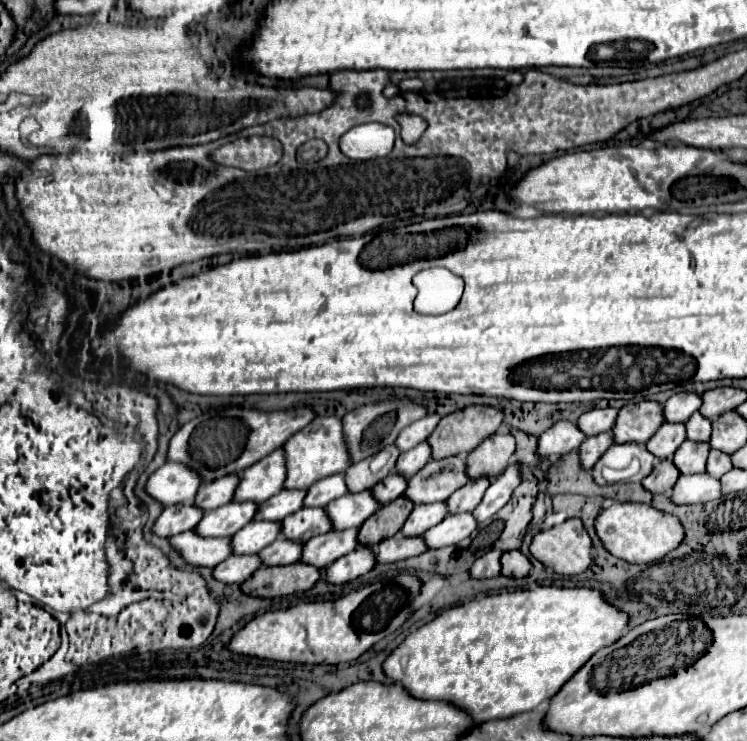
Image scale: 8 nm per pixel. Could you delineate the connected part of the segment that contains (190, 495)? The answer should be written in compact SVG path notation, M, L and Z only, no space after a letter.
M164 463L156 473L150 475L146 483L148 495L158 499L162 505L176 503L194 503L196 491L202 485L198 471L190 469L184 463Z

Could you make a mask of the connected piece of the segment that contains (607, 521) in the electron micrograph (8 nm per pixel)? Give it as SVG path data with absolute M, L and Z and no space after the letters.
M614 503L596 519L596 533L604 547L628 563L652 563L674 551L686 537L684 525L676 515L664 513L648 503Z

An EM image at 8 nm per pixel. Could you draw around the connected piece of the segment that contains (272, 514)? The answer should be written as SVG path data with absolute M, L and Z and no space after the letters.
M282 489L274 497L260 503L256 511L256 519L284 519L296 513L304 505L306 489Z

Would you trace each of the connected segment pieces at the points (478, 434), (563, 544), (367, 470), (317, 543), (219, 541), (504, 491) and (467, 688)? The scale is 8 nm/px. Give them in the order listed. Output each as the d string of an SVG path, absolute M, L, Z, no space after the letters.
M472 405L460 411L454 411L446 417L440 419L438 427L432 431L432 435L428 437L428 443L432 447L432 457L436 459L444 459L444 457L452 457L452 455L468 455L470 451L476 449L476 445L480 445L486 437L490 437L492 433L498 431L498 427L502 425L502 411L490 405Z
M566 519L534 535L530 553L544 565L552 565L556 573L576 575L592 563L592 539L580 519Z
M388 445L384 447L380 453L362 459L360 463L354 463L348 467L346 475L346 483L348 483L348 491L356 493L356 491L364 491L364 489L372 489L380 479L384 479L384 475L388 475L398 459L400 451L396 445Z
M358 527L344 529L344 531L330 531L306 541L302 559L304 563L312 563L320 569L326 569L342 555L348 555L350 551L354 551L358 545L360 545Z
M194 529L178 533L170 543L186 557L190 565L216 567L232 555L232 537L202 537Z
M512 459L512 463L494 477L494 481L490 483L490 487L484 493L482 503L474 509L474 515L478 519L478 523L484 523L488 517L492 517L498 509L502 509L508 501L512 491L522 483L522 471L520 471L520 463L516 463L516 459Z
M532 587L532 589L516 589L516 591L506 591L502 589L500 593L492 593L492 595L477 596L472 601L466 601L462 605L456 605L452 609L442 611L434 621L422 625L420 629L416 629L412 635L408 635L404 639L404 643L400 647L396 647L392 651L392 655L384 661L384 673L388 677L392 677L394 681L400 681L414 697L418 699L442 699L442 701L450 701L462 709L466 709L476 723L484 723L488 719L502 719L502 717L512 717L516 713L524 713L524 711L532 711L536 707L542 707L544 703L548 703L562 687L564 683L568 683L576 671L600 649L612 645L614 641L618 641L624 633L624 629L630 623L630 615L620 611L618 607L614 607L612 603L608 603L604 599L604 593L600 589L586 589L586 587Z

